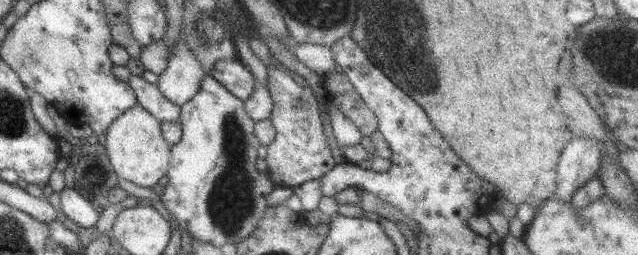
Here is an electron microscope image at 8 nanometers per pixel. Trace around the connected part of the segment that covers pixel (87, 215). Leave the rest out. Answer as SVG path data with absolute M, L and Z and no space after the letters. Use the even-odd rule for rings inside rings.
M64 187L58 194L61 211L68 219L85 229L96 225L100 213L77 190Z

